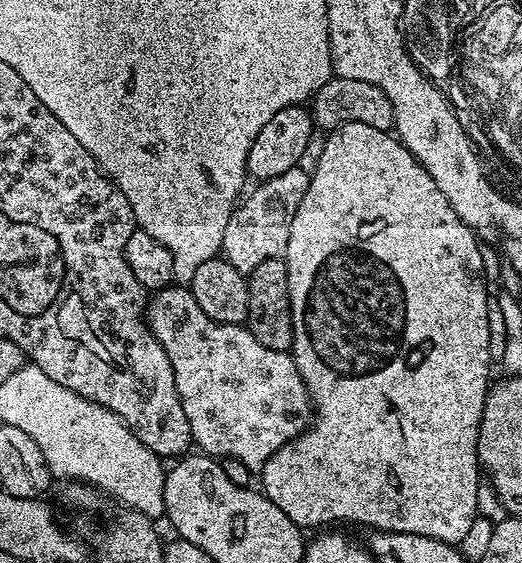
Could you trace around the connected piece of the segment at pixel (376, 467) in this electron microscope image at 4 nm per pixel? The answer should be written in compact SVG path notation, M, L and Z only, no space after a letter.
M349 122L341 124L330 129L327 141L323 144L323 149L319 152L319 161L316 162L315 168L311 172L311 181L309 182L309 190L305 194L305 198L301 198L301 206L297 206L297 214L293 214L293 226L289 234L289 246L287 247L286 262L287 273L289 274L289 290L291 291L291 313L293 314L293 338L297 342L300 355L301 376L306 382L307 389L315 392L315 401L317 402L317 422L308 427L307 431L303 432L296 440L291 440L285 446L281 446L281 450L277 450L273 454L273 458L269 458L269 462L265 462L265 466L261 470L263 476L263 485L261 491L263 495L268 496L281 510L285 510L286 514L299 528L309 530L311 526L317 524L327 524L330 520L353 520L355 522L365 522L372 524L372 529L381 532L404 532L405 534L421 534L425 538L433 538L440 540L446 544L459 545L465 538L465 534L469 534L469 526L473 526L473 518L478 513L477 506L477 490L481 483L481 465L479 462L479 423L483 417L483 403L487 397L487 389L489 381L492 379L491 367L493 361L489 354L489 318L487 317L487 302L489 293L483 285L483 280L479 276L474 276L471 273L471 268L479 268L483 264L483 252L479 249L480 238L472 228L462 220L461 217L453 210L453 206L449 202L449 198L445 198L445 194L441 194L441 190L437 188L437 182L433 182L433 178L427 173L426 168L419 163L411 151L407 148L406 143L402 139L394 140L394 135L391 132L382 132L373 126L365 126L365 122Z

